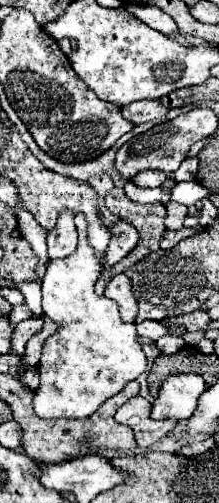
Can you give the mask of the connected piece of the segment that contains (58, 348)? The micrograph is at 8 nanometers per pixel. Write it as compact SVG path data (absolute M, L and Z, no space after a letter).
M76 214L76 230L78 230L78 246L76 246L76 250L74 250L74 254L70 254L70 256L66 256L66 258L62 258L62 260L50 260L50 264L48 264L48 268L46 268L46 274L44 274L44 278L42 278L42 310L44 310L44 314L46 316L50 316L56 324L58 324L58 330L44 342L44 348L42 348L42 358L40 358L40 362L38 362L38 372L40 372L40 386L38 386L38 390L34 390L34 398L32 398L32 406L34 406L34 412L36 412L36 416L40 416L40 418L88 418L90 414L94 414L108 398L112 398L112 396L116 396L130 380L136 380L144 370L146 370L146 356L144 356L144 352L142 352L142 348L140 348L140 344L138 344L138 334L136 334L136 326L134 324L124 324L122 320L120 320L120 314L118 314L118 304L114 304L114 302L110 302L108 298L104 296L98 296L96 292L94 292L94 284L96 284L96 280L100 278L100 272L102 272L102 266L100 266L100 262L98 262L98 258L94 256L94 248L90 246L90 242L88 242L88 232L86 232L86 226L88 226L88 222L86 222L86 216L84 214Z

